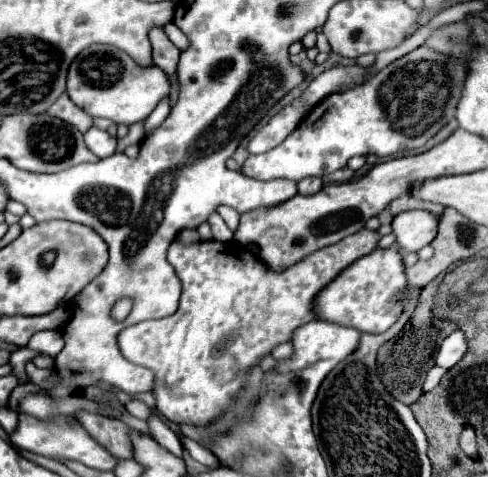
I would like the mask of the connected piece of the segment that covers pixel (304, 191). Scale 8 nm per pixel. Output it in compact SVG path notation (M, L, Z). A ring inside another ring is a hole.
M306 178L298 182L298 194L302 196L312 196L322 188L322 178Z

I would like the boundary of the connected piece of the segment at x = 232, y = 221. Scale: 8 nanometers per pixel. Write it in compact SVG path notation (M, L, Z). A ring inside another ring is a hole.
M220 206L220 208L218 208L218 214L224 218L224 222L228 224L230 230L236 230L238 220L240 220L240 214L236 214L236 212L234 212L232 208L228 208L228 206Z

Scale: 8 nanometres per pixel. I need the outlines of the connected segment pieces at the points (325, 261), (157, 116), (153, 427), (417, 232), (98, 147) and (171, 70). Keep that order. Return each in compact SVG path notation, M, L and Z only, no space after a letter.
M362 228L360 232L346 236L338 244L322 248L320 252L310 254L306 260L300 260L292 268L284 272L274 272L266 264L260 262L248 248L240 246L238 242L198 242L198 244L182 244L174 240L168 248L168 262L174 266L176 276L182 282L182 298L180 308L176 314L160 318L160 320L146 320L134 324L120 332L118 344L122 354L144 368L154 372L154 388L152 394L156 398L158 412L170 422L188 422L188 424L208 424L218 414L222 414L236 398L244 376L248 374L250 366L254 366L264 354L270 354L274 346L288 342L292 332L308 322L314 320L312 300L324 284L336 278L348 264L354 260L370 254L380 240L378 232Z
M168 98L166 100L162 100L156 108L154 108L154 112L144 120L144 130L146 130L146 136L148 134L152 134L164 120L166 120L166 116L170 114L170 104L168 104Z
M152 412L146 422L148 422L148 428L150 428L152 438L154 438L162 448L166 448L166 450L172 452L174 456L182 458L182 444L180 444L180 440L178 440L178 436L164 424L164 420L162 420L158 414Z
M410 210L410 212L402 212L398 214L394 220L392 220L392 232L396 234L396 242L402 250L406 252L418 252L420 248L428 246L434 236L436 236L436 230L438 230L438 218L430 212L424 212L424 210Z
M94 126L84 134L84 140L86 140L86 146L98 158L108 158L116 150L116 138L112 138L106 130L100 130L100 128L94 128Z
M152 28L148 38L150 38L150 44L152 44L152 60L154 60L154 64L160 66L168 76L174 76L176 66L178 66L180 50L168 40L168 36L164 34L162 28Z

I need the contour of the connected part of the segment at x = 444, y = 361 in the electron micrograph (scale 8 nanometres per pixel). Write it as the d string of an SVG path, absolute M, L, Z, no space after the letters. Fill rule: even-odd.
M456 330L452 332L440 346L438 356L436 356L436 364L450 370L466 352L466 340L464 340L464 332Z

